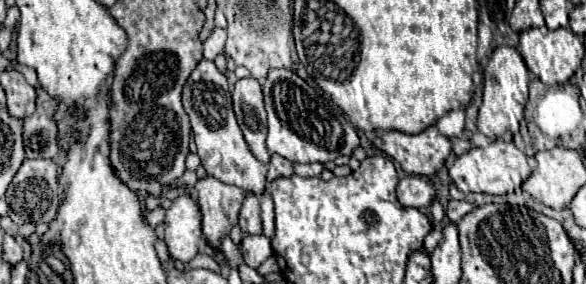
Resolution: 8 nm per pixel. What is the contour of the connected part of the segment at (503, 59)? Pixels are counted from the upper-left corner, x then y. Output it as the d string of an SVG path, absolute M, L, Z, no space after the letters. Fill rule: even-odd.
M498 46L490 56L488 66L484 68L484 102L478 114L478 130L488 138L498 138L506 131L517 133L524 118L529 84L530 70L526 68L518 50L512 46Z

